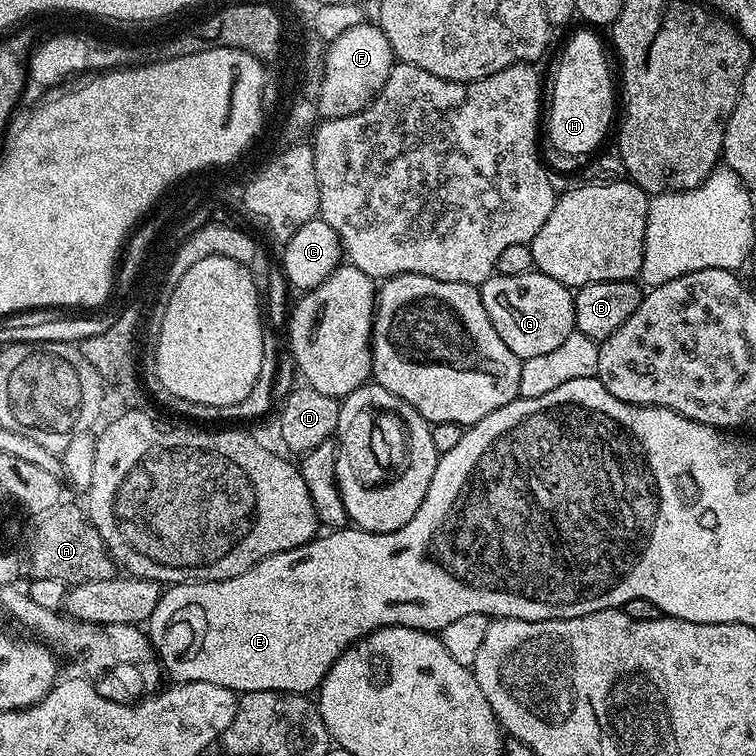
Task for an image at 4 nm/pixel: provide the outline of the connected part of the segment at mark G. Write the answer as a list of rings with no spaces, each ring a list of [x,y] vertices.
[[[535,270],[509,276],[494,274],[485,284],[479,285],[479,289],[482,306],[486,306],[486,314],[490,314],[498,338],[502,338],[521,360],[538,358],[538,354],[562,346],[562,342],[576,331],[573,289],[562,282],[554,282],[554,278],[546,274]]]

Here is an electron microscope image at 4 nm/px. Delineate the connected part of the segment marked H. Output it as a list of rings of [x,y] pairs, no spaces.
[[[595,31],[576,32],[564,44],[560,52],[560,61],[556,64],[556,73],[552,76],[552,105],[546,108],[546,132],[548,140],[560,152],[568,156],[584,156],[595,153],[600,143],[608,136],[608,131],[613,131],[612,115],[618,112],[618,88],[612,85],[614,68],[608,65],[608,56],[604,53],[604,44],[595,36]]]

